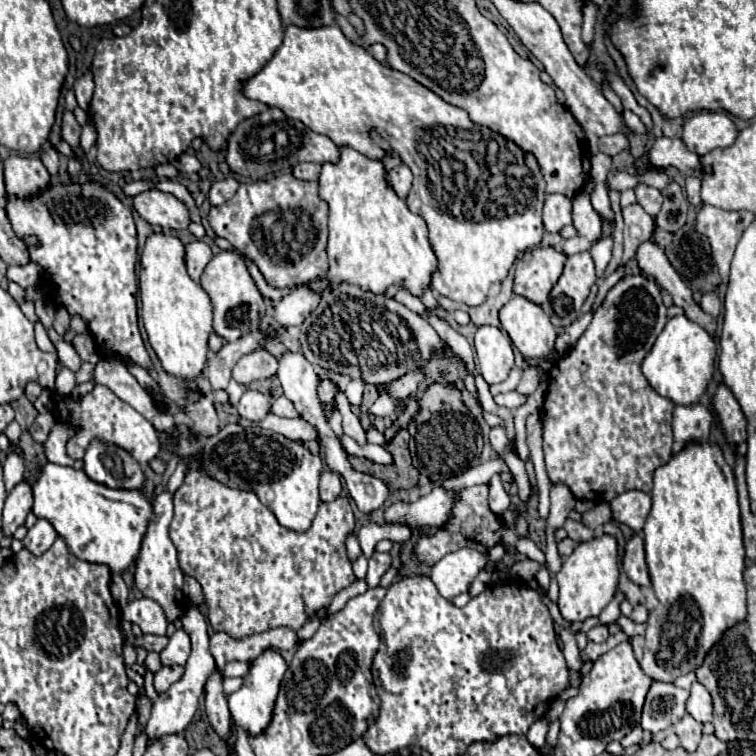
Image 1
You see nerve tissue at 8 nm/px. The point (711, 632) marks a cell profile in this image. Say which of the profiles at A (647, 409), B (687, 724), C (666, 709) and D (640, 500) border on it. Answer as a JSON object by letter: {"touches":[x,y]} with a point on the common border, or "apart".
{"A":{"touches":[654,472]},"B":"apart","C":{"touches":[663,681]},"D":{"touches":[648,512]}}

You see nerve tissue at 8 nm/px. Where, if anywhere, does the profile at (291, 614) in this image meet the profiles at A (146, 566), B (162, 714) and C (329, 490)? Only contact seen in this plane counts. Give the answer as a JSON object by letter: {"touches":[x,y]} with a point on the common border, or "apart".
{"A":{"touches":[171,539]},"B":{"touches":[207,625]},"C":{"touches":[332,500]}}

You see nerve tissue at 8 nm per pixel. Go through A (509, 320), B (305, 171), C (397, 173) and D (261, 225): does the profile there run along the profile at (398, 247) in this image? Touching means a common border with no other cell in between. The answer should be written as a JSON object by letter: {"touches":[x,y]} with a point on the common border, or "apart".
{"A":"apart","B":{"touches":[319,173]},"C":{"touches":[392,188]},"D":{"touches":[327,227]}}

